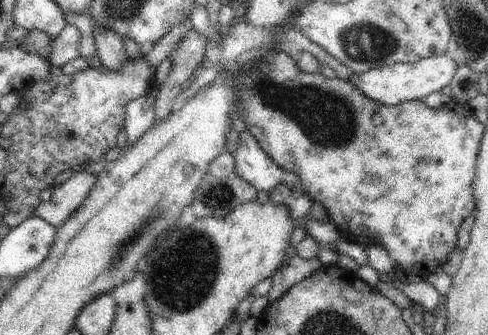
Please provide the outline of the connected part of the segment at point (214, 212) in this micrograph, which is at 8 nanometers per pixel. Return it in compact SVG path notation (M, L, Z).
M204 174L196 192L197 196L192 197L190 207L201 219L226 216L239 204L256 199L258 190L236 174L230 177Z

